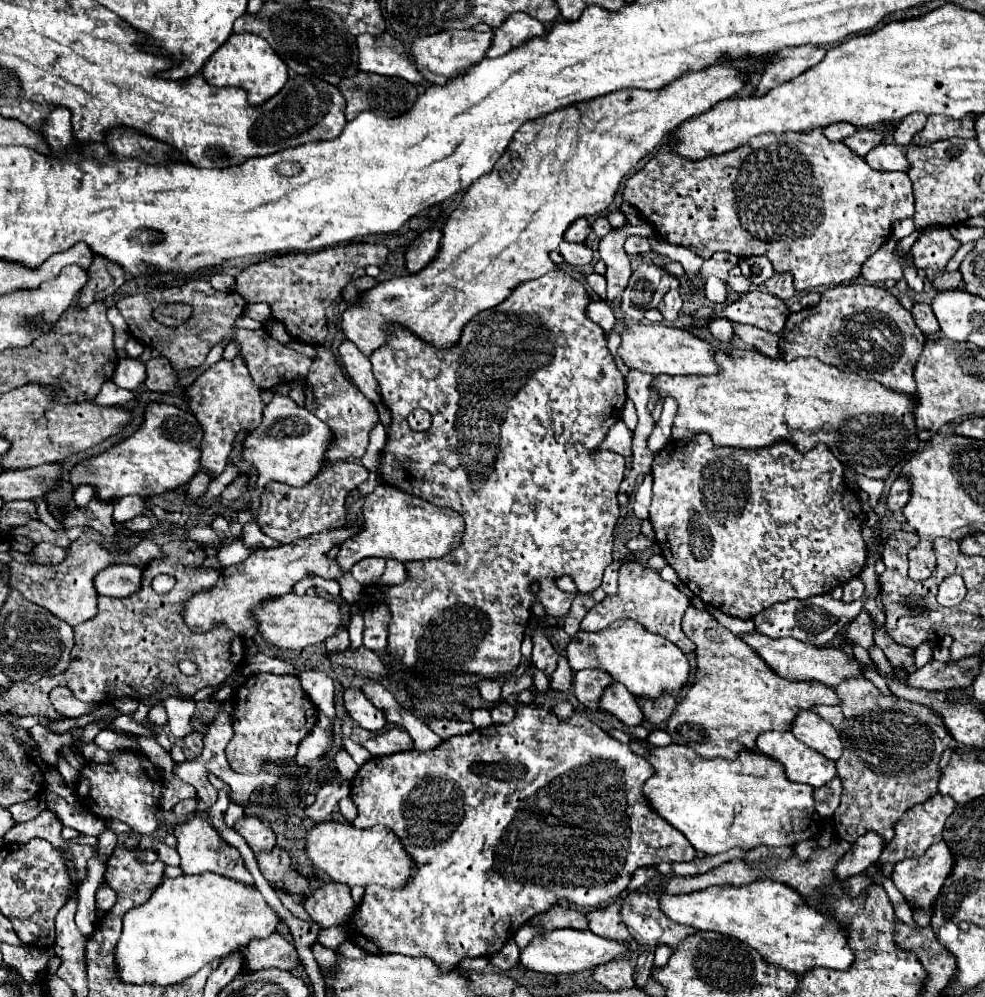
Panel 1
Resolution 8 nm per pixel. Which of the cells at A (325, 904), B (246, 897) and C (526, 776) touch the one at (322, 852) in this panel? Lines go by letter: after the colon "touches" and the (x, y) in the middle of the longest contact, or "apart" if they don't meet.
A: touches (339, 882)
B: apart
C: touches (403, 848)

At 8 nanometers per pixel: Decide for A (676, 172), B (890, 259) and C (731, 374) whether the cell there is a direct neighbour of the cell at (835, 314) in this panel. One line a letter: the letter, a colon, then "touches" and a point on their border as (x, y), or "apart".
A: touches (838, 284)
B: touches (872, 283)
C: touches (848, 372)

